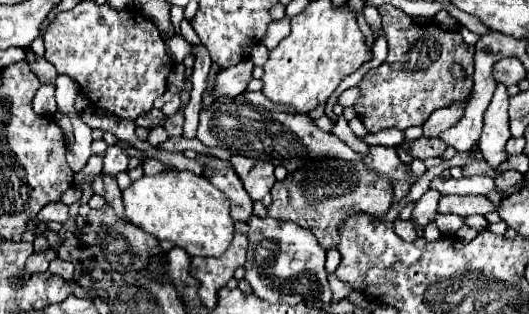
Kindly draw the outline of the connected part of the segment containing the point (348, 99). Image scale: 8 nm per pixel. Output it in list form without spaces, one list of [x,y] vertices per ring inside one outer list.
[[[349,88],[349,90],[345,90],[345,92],[341,92],[341,94],[339,94],[337,104],[341,104],[343,108],[353,106],[353,104],[355,104],[355,100],[357,100],[357,96],[359,96],[359,88]]]

